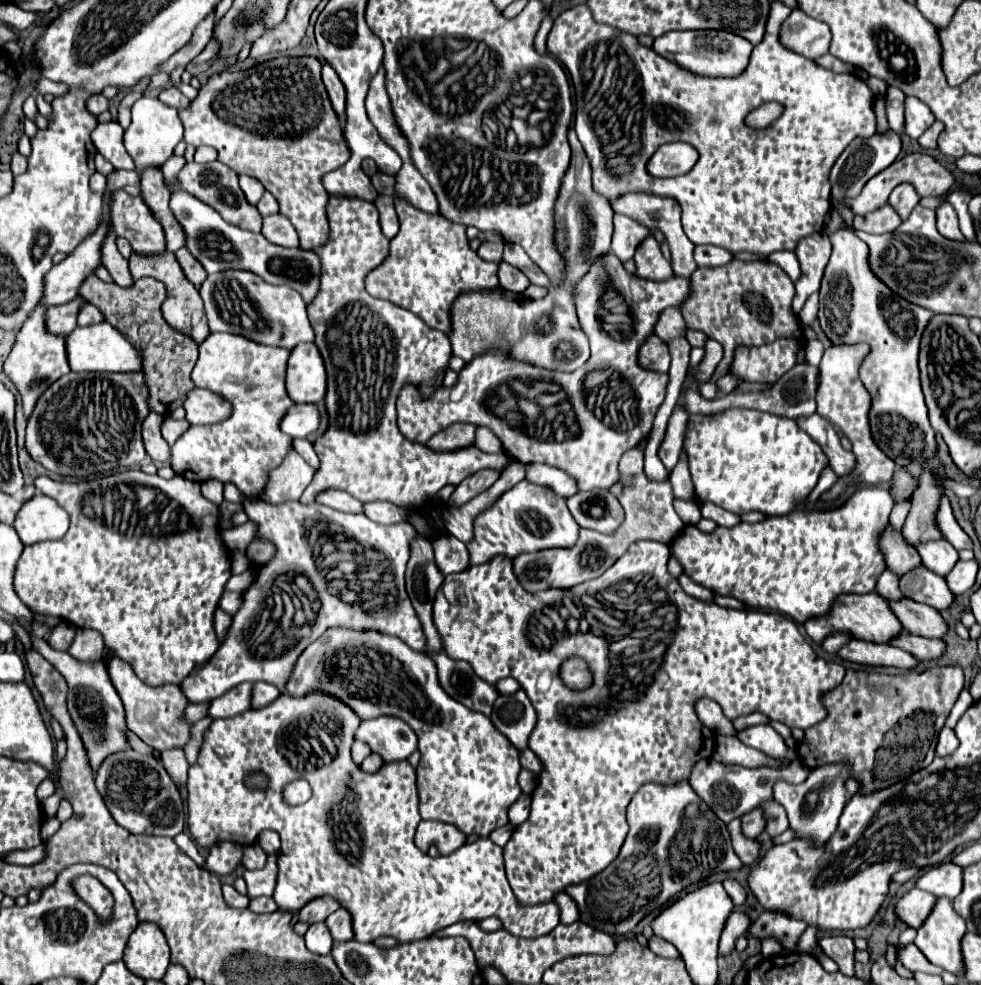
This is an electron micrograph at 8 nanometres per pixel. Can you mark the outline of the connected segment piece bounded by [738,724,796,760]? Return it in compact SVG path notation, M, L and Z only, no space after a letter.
M768 724L762 726L750 726L742 732L738 732L738 740L746 746L752 746L756 750L762 750L764 754L772 756L772 758L790 758L794 760L796 754L792 748L788 748L782 740L782 736L770 728Z

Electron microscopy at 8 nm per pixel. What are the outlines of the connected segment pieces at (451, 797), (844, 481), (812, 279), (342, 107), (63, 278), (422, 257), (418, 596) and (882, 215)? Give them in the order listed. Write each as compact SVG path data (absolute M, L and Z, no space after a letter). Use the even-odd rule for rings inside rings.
M334 626L328 628L300 654L286 682L286 692L296 698L306 696L310 692L324 692L344 702L352 712L358 714L360 720L370 720L378 716L392 716L404 720L418 736L420 764L416 768L416 784L422 820L448 822L464 834L478 834L482 838L486 838L498 826L508 824L508 808L522 794L518 786L520 754L498 730L494 730L488 716L466 708L442 690L442 686L438 684L436 666L428 654L420 654L408 648L396 636L388 636L374 630Z
M866 344L832 346L824 352L820 362L820 386L816 394L818 414L828 418L836 428L844 432L844 436L852 442L852 452L856 456L854 470L846 476L840 476L838 482L820 496L822 502L838 500L850 486L878 486L882 482L888 482L896 470L896 464L872 442L872 434L868 430L870 398L868 398L868 390L864 390L864 384L858 378L858 368L864 354L868 354Z
M812 234L800 240L796 248L796 256L802 266L800 282L796 282L796 296L792 300L792 312L798 314L806 302L806 298L820 288L820 280L824 268L830 258L830 240L826 234Z
M326 62L322 64L322 80L324 80L324 86L328 90L332 108L336 110L336 116L340 120L340 128L342 128L342 134L344 134L344 114L346 114L346 90L344 90L344 84L340 82L334 68L328 66Z
M104 194L104 222L100 224L100 230L96 234L88 236L78 250L74 250L66 260L52 266L50 272L44 276L44 292L38 304L42 306L60 306L70 302L78 296L80 282L98 268L100 262L100 242L104 240L104 234L110 230L108 226L108 198L110 194Z
M378 172L372 176L372 184L378 192L394 198L400 229L390 240L389 256L366 276L367 292L414 312L430 328L448 334L448 302L452 302L452 298L456 298L460 290L496 288L498 264L478 258L476 252L468 248L466 226L448 222L438 214L426 214L422 210L416 210L404 200L396 200L394 176Z
M416 536L414 542L410 542L410 560L406 564L406 592L428 638L428 654L442 646L440 634L432 622L432 602L442 582L444 576L436 568L432 542L424 536Z
M888 204L872 214L854 218L854 228L864 230L868 234L886 234L896 230L898 226L900 226L900 216Z

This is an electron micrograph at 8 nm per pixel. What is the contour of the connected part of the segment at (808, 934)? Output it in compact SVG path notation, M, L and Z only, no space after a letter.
M808 926L804 930L804 934L800 936L800 940L796 942L796 952L804 952L804 954L810 954L814 948L816 948L816 934L818 934L818 928L816 926Z

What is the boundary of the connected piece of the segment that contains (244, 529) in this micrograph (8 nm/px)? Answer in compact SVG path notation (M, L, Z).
M246 522L246 524L242 524L242 526L222 530L222 532L220 532L220 540L224 542L224 546L226 546L230 552L236 552L236 550L242 550L242 552L244 552L244 550L248 548L248 544L252 542L254 532L256 532L254 522Z

